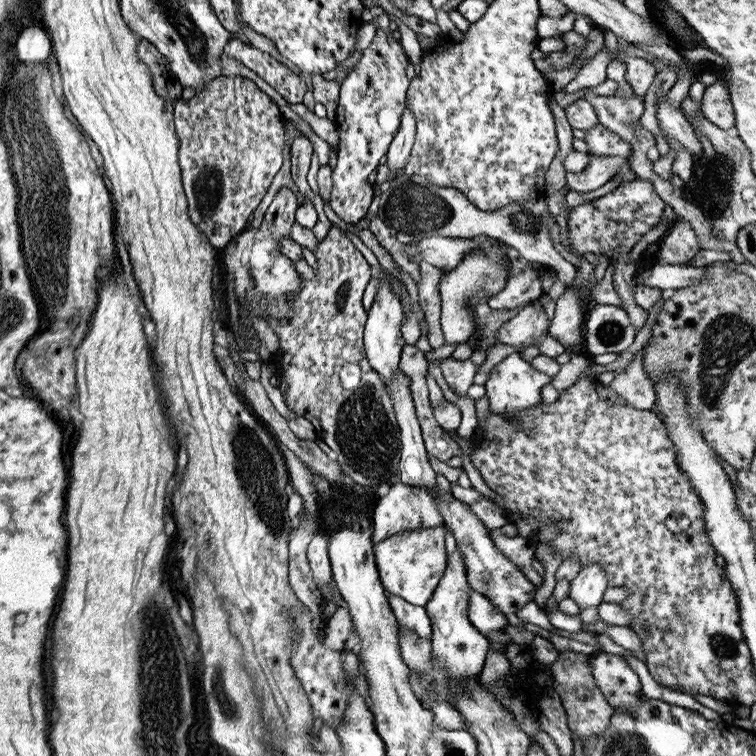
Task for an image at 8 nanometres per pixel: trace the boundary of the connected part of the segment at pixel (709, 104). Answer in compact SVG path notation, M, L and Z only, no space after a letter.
M719 80L711 86L707 86L703 92L703 98L701 98L701 114L703 114L705 122L709 122L711 126L717 126L723 132L727 132L727 128L733 126L735 110L731 110L729 96L731 94L727 94L725 84Z

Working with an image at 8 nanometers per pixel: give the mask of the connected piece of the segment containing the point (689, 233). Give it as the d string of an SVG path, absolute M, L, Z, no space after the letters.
M675 214L675 222L671 222L665 232L665 240L661 246L661 262L663 264L687 264L691 258L699 254L701 246L689 222L685 222L679 214Z

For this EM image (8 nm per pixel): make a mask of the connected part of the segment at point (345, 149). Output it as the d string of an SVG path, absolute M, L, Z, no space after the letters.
M377 30L371 46L363 50L361 60L339 86L335 108L339 144L337 164L331 172L333 188L329 196L329 206L331 212L337 214L337 220L345 224L357 224L363 220L373 200L373 184L369 182L369 176L379 164L383 164L383 156L399 128L399 116L403 116L403 110L407 108L409 98L405 96L409 96L409 90L411 84L405 76L403 46L391 30Z

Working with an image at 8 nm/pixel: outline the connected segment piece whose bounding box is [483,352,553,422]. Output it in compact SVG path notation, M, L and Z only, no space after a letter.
M513 352L509 354L507 358L503 358L489 374L487 382L483 384L485 386L485 392L487 392L487 398L489 398L489 410L491 414L499 414L511 422L517 422L519 414L521 412L527 412L527 410L535 410L539 406L543 406L543 400L541 400L541 388L545 384L551 384L553 378L537 372L531 368L529 362L521 360L521 352Z

